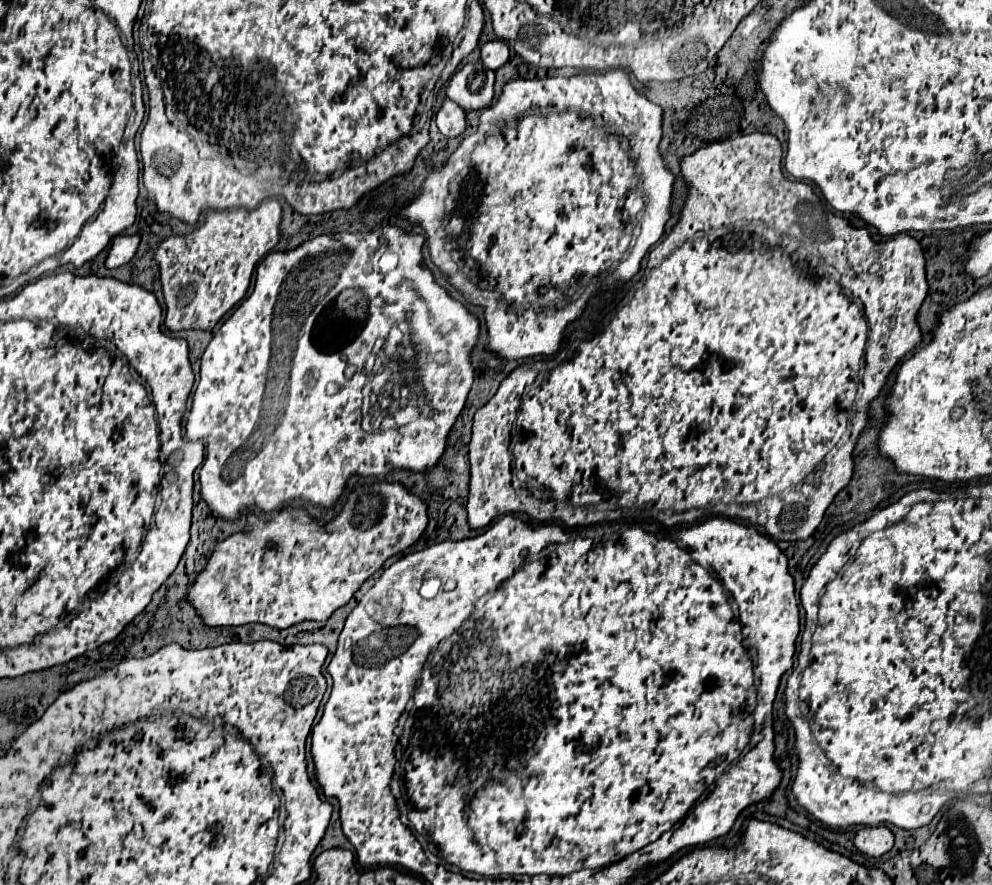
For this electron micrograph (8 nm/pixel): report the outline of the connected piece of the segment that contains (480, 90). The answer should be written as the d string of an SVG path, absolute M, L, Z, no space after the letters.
M468 60L448 80L446 94L464 110L486 108L494 98L494 72L480 60Z

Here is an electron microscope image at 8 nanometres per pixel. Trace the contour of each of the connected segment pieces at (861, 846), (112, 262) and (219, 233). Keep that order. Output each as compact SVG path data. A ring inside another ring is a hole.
M886 826L860 828L854 836L854 846L868 856L882 856L894 846L894 836Z
M116 236L110 244L110 252L108 252L108 258L104 262L106 268L118 268L118 266L124 266L132 260L132 256L136 254L138 250L138 242L140 242L140 236Z
M270 198L254 210L206 212L204 222L190 234L162 240L154 252L154 260L160 268L166 304L164 326L170 332L212 330L246 296L254 268L280 242L280 220L282 206L276 198Z

